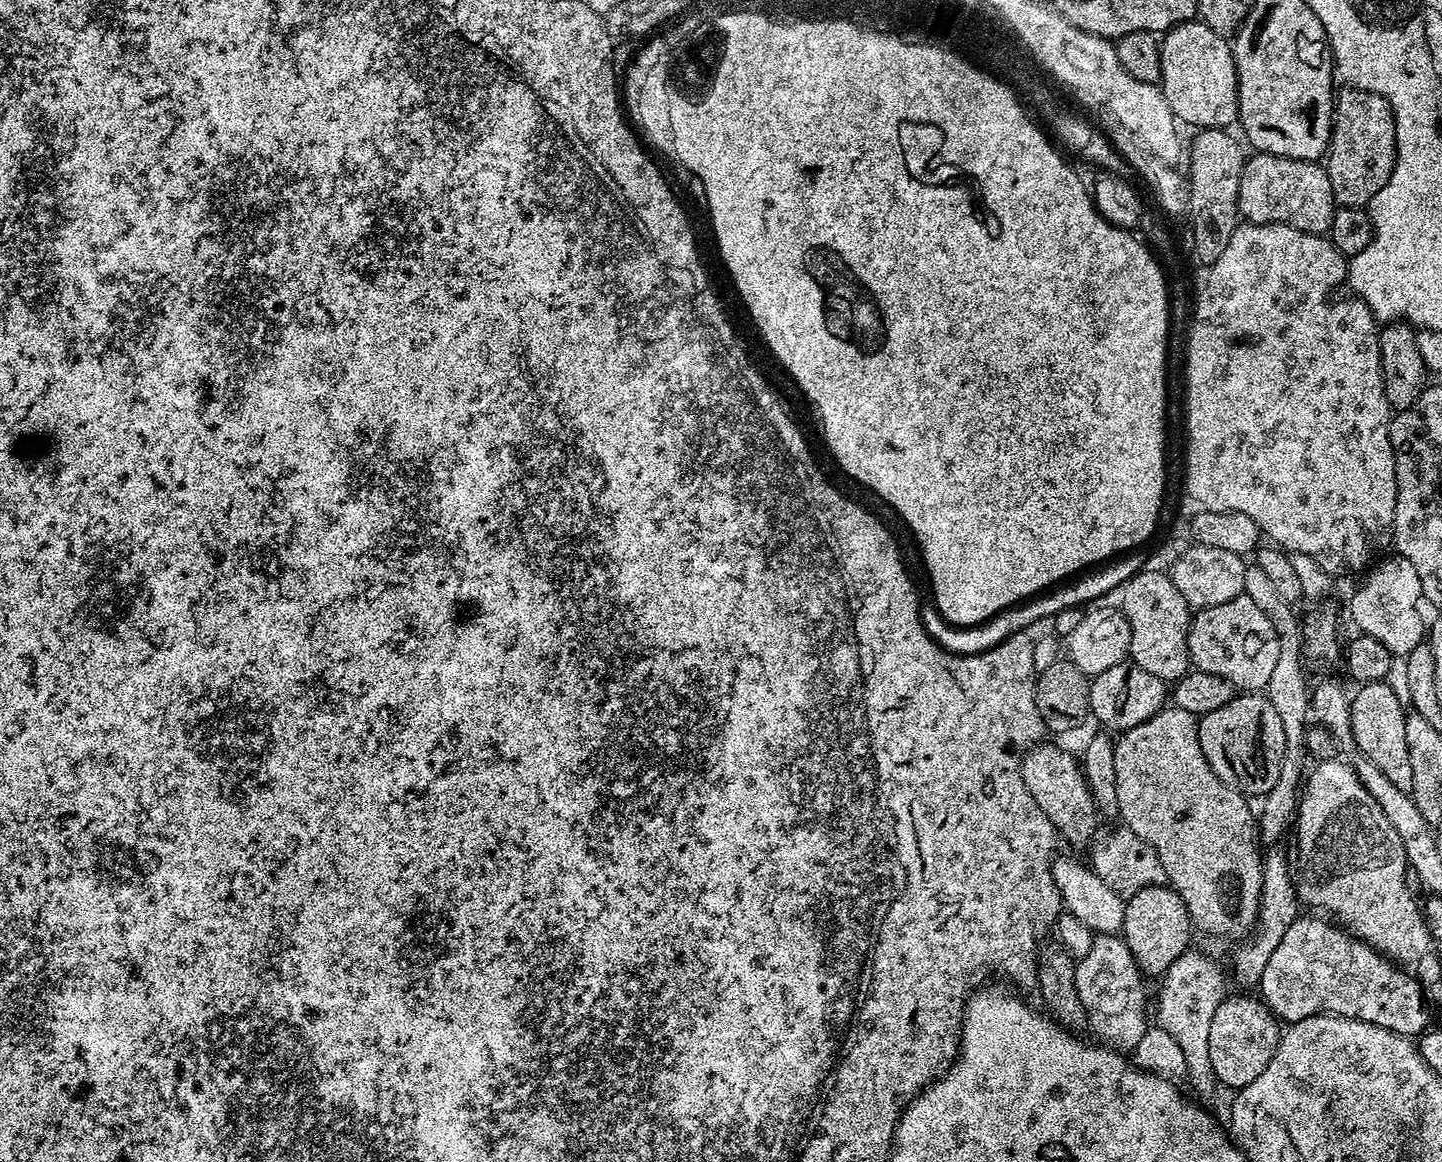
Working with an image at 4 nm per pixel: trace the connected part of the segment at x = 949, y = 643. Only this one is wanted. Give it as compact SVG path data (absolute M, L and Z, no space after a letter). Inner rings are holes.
M1136 554L1121 555L1119 558L1097 567L1095 570L1089 571L1087 574L1081 575L1079 578L1073 579L1071 582L1049 591L1047 594L1037 595L1035 598L1029 599L1019 606L1006 608L1003 612L998 612L996 615L991 616L988 620L984 621L983 624L953 626L936 611L931 603L926 604L926 602L920 604L920 621L924 624L924 629L928 631L929 636L931 636L940 647L946 648L950 652L957 654L984 652L988 648L994 647L996 644L1001 644L1005 638L1012 636L1015 632L1023 632L1031 629L1031 624L1036 624L1039 620L1045 619L1044 621L1047 621L1049 618L1057 616L1059 612L1067 608L1091 605L1093 602L1096 602L1091 602L1091 600L1096 600L1099 596L1104 596L1107 592L1114 591L1115 588L1116 591L1123 589L1124 583L1126 583L1133 574L1141 571L1141 569L1145 567L1145 557L1143 555L1132 555Z

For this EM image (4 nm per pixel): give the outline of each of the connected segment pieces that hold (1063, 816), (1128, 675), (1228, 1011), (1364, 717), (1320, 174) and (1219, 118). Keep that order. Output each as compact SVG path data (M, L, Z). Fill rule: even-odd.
M1037 743L1023 753L1020 773L1024 779L1024 785L1034 798L1034 802L1038 802L1042 814L1050 818L1057 833L1063 839L1065 836L1074 847L1087 849L1097 835L1098 813L1095 800L1088 788L1087 778L1084 777L1083 767L1078 763L1077 757L1075 760L1066 749L1048 743Z
M1131 662L1110 666L1110 670L1102 670L1102 674L1091 677L1089 684L1092 685L1086 689L1086 695L1091 719L1096 719L1101 724L1101 729L1111 730L1116 734L1146 722L1146 718L1158 714L1166 704L1165 681Z
M1250 994L1236 995L1240 996L1229 995L1215 1008L1208 1041L1211 1069L1217 1083L1231 1090L1244 1088L1262 1074L1282 1035L1281 1023L1262 1000Z
M1386 680L1359 685L1350 696L1350 726L1355 751L1370 758L1394 786L1408 790L1414 782L1410 770L1410 749L1406 746L1406 707L1398 700Z
M1256 152L1249 155L1241 172L1237 206L1250 224L1289 224L1303 232L1324 234L1331 229L1338 207L1328 169L1314 160L1295 160Z
M1199 19L1176 24L1163 33L1160 40L1160 79L1166 102L1175 119L1181 125L1193 124L1196 130L1227 129L1237 123L1238 82L1236 60L1232 56L1231 43L1225 37L1214 34L1210 26ZM1184 123L1184 124L1183 124Z

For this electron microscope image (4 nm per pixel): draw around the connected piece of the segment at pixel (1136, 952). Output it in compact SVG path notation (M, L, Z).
M1160 882L1148 884L1131 893L1124 901L1122 939L1145 977L1163 977L1164 971L1182 953L1189 951L1192 932L1194 925L1190 914L1180 895L1171 886Z

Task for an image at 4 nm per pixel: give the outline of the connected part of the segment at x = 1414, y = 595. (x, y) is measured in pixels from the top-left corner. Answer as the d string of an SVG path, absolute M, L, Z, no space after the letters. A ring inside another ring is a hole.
M1399 554L1391 555L1379 559L1362 578L1365 579L1350 602L1350 614L1363 635L1382 642L1394 656L1405 656L1425 639L1426 620L1424 624L1420 610L1424 599L1410 560Z

